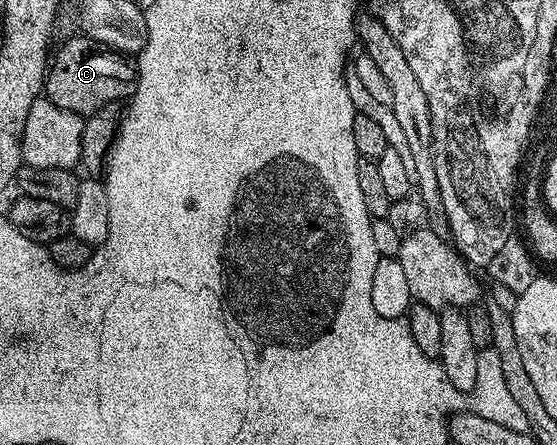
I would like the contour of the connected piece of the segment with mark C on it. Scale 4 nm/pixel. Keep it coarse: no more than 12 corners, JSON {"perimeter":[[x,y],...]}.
{"perimeter":[[87,36],[55,47],[43,93],[81,116],[131,99],[135,65]]}

